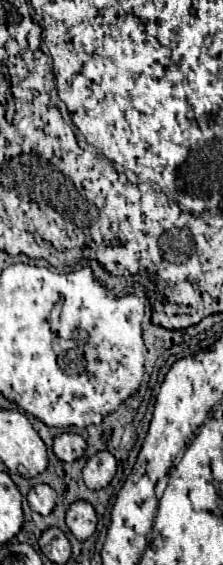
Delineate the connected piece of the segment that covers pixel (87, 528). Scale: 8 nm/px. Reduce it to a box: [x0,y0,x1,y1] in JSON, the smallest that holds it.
[66,500,96,540]

